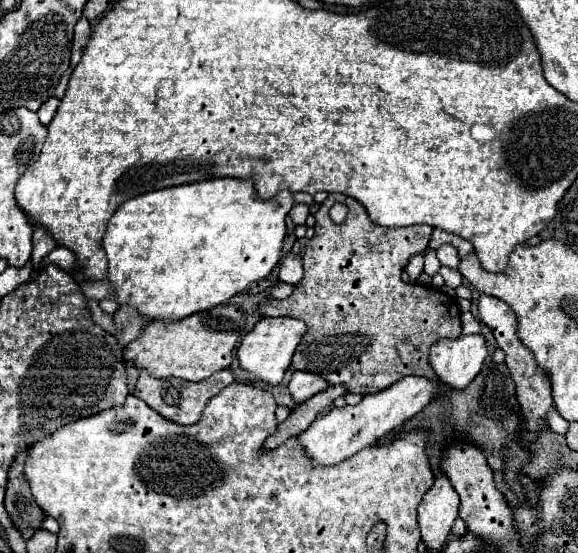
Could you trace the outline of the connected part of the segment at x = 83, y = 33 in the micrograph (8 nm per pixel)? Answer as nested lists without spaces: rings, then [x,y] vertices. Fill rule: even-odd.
[[[81,17],[81,19],[77,21],[77,25],[75,25],[75,41],[73,41],[71,67],[75,67],[75,65],[81,61],[83,51],[85,51],[89,39],[91,39],[91,25],[89,25],[89,21],[87,21],[85,17]]]

